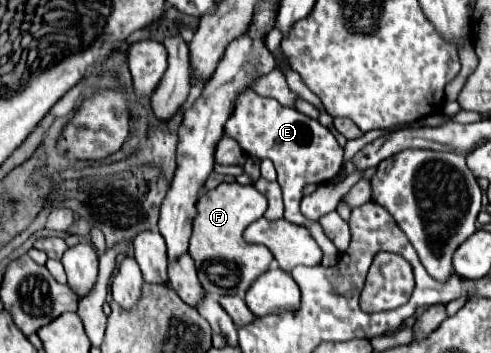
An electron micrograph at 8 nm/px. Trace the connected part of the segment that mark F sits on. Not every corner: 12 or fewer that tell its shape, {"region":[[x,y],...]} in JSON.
{"region":[[223,183],[197,201],[189,255],[235,263],[231,295],[245,297],[271,251],[243,239],[267,199]]}

